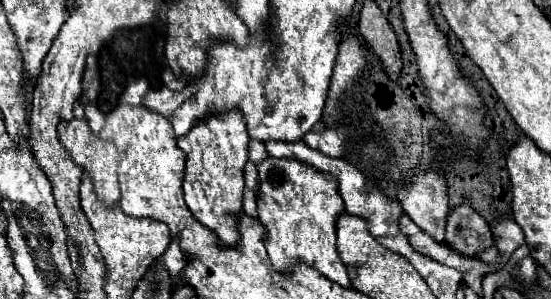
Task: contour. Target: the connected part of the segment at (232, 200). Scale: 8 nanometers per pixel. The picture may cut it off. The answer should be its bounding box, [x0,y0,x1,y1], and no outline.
[178,110,248,246]

